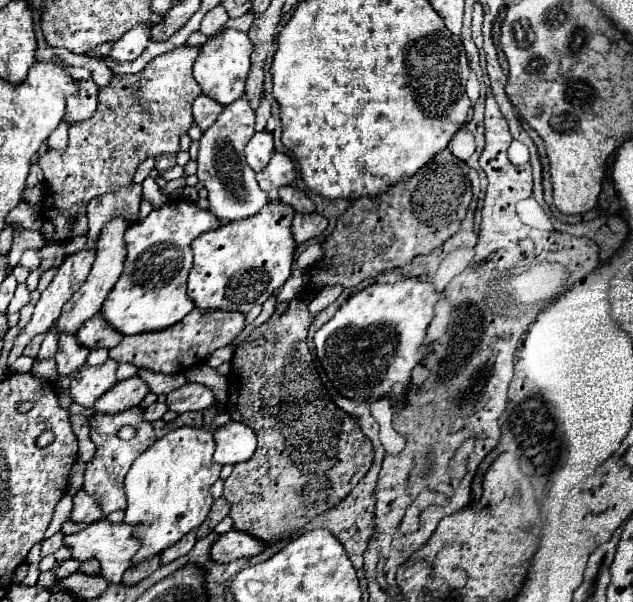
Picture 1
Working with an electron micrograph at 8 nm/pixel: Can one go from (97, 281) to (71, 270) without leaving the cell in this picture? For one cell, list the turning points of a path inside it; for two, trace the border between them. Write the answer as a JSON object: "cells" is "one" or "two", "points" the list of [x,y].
{"cells":"two","points":[[54,330],[64,305],[88,278],[95,261],[96,249]]}

